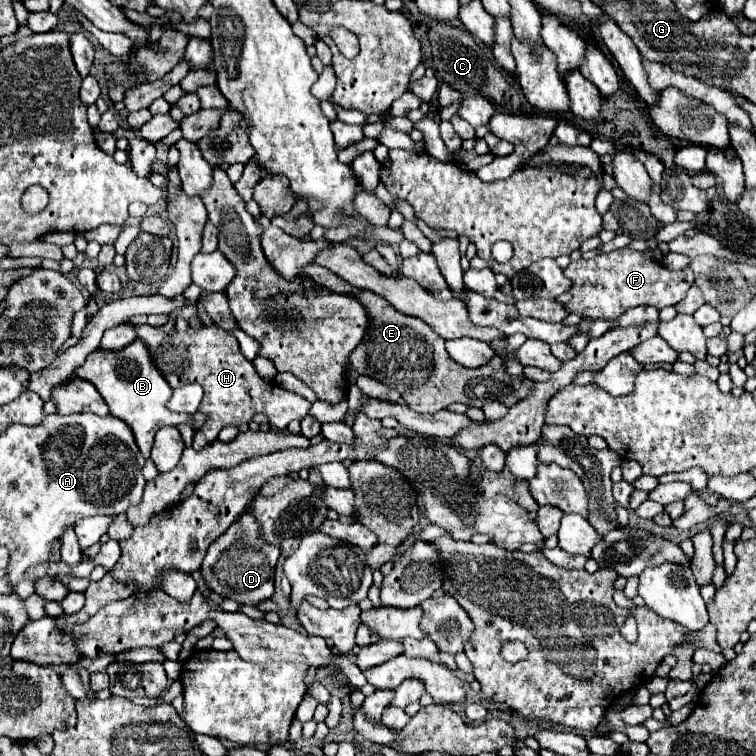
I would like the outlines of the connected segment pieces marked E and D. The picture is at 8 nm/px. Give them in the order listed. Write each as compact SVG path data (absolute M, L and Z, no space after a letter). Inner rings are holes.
M309 265L305 267L305 273L331 293L345 293L355 295L361 305L365 307L371 323L365 331L365 337L357 349L353 349L349 357L349 365L345 367L347 381L353 385L355 375L367 375L383 385L389 385L391 389L397 389L403 397L403 401L419 413L437 413L445 409L451 403L465 403L469 407L483 407L489 401L501 401L503 405L511 407L523 397L527 397L533 389L533 381L523 379L515 381L507 375L505 365L499 357L493 357L489 363L477 367L477 369L465 369L449 359L445 351L445 341L439 337L427 323L423 323L417 317L409 317L393 309L383 297L375 295L373 291L357 289L331 273L329 269L321 265ZM439 375L439 381L437 381Z
M251 513L241 515L217 541L211 543L201 573L207 587L221 597L229 597L239 605L259 605L273 597L273 573L279 559L279 549L265 543L259 535L259 525Z

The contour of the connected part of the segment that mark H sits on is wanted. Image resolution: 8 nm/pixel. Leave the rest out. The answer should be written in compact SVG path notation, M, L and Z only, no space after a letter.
M137 325L137 337L147 343L157 369L173 389L187 383L199 383L203 387L205 395L199 411L203 411L207 419L193 435L193 449L203 449L207 443L215 441L225 425L239 427L241 423L249 423L257 413L265 413L273 427L285 429L291 421L305 419L311 409L311 403L301 395L275 383L265 383L265 379L257 375L253 363L243 357L237 339L217 325L187 329L185 333L175 331L173 335L165 335L159 327Z

